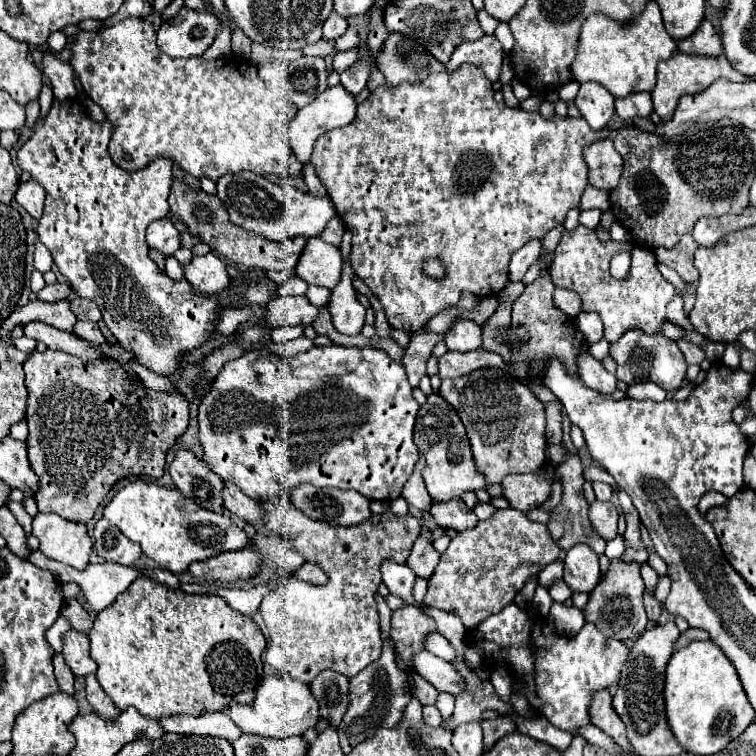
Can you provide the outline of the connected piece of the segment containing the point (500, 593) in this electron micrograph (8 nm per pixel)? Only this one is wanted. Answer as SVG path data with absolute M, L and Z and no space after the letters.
M499 508L489 520L451 538L449 548L441 554L439 566L429 578L425 604L457 614L465 626L477 626L487 616L513 602L523 584L539 574L559 554L545 524L531 522L523 512Z

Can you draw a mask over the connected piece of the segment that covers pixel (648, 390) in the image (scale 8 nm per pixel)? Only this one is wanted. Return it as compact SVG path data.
M639 382L639 384L629 386L627 396L635 398L635 400L655 400L655 402L661 402L661 400L667 398L667 392L661 390L661 386L657 386L655 382Z

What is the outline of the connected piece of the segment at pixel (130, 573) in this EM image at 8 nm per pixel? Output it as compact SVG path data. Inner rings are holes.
M40 550L34 551L29 556L29 561L40 568L51 570L53 574L57 574L57 578L61 582L75 582L79 584L81 592L85 594L85 600L89 602L89 608L93 612L101 612L103 608L107 608L109 604L113 604L117 600L119 594L123 594L137 578L141 578L141 568L135 568L135 566L121 566L121 564L115 564L115 562L101 562L101 564L89 564L85 570L77 570L77 568L71 568L71 566L65 566L61 562L53 562L51 558L46 557Z

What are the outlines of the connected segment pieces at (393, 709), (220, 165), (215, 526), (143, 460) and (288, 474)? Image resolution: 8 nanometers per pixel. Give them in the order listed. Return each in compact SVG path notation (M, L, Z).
M385 644L385 650L377 662L369 664L365 670L349 678L349 708L337 728L343 752L349 754L359 742L363 742L363 738L371 738L375 734L375 728L393 728L403 718L405 706L411 697L408 675L395 666L393 652L389 644Z
M127 18L97 32L81 32L73 44L71 66L85 94L107 112L113 122L109 154L123 170L139 170L157 156L169 156L193 176L209 176L217 182L227 172L249 170L261 176L285 176L293 148L287 142L289 122L297 108L273 92L257 74L257 68L237 54L219 60L169 58L155 46L155 30L143 18Z
M137 480L121 488L103 508L103 516L133 542L141 544L145 556L175 574L185 572L195 560L207 560L221 552L243 550L249 546L243 528L229 516L209 512L185 498L177 488L163 488L153 482Z
M61 350L33 352L23 364L23 372L29 390L25 412L29 436L25 444L31 468L39 476L35 494L39 512L57 512L63 518L87 524L117 480L127 476L161 478L169 448L177 444L189 426L189 410L193 402L189 402L183 392L151 390L139 378L129 376L115 358L83 362Z
M315 346L307 352L301 352L293 358L281 358L281 356L271 356L271 354L261 354L261 352L245 352L237 360L229 360L207 394L201 398L199 406L199 442L203 446L203 456L201 460L209 470L213 470L217 476L221 476L223 482L233 482L241 492L245 492L253 500L263 500L263 502L273 502L273 500L283 500L285 494L299 484L313 484L317 488L337 488L337 490L355 490L361 496L369 500L379 500L379 502L391 502L401 496L401 488L409 474L413 472L413 466L419 458L419 450L413 442L413 426L415 426L415 416L417 416L419 404L413 398L413 388L409 386L405 368L397 362L393 362L383 350L379 348L347 348L347 346Z

